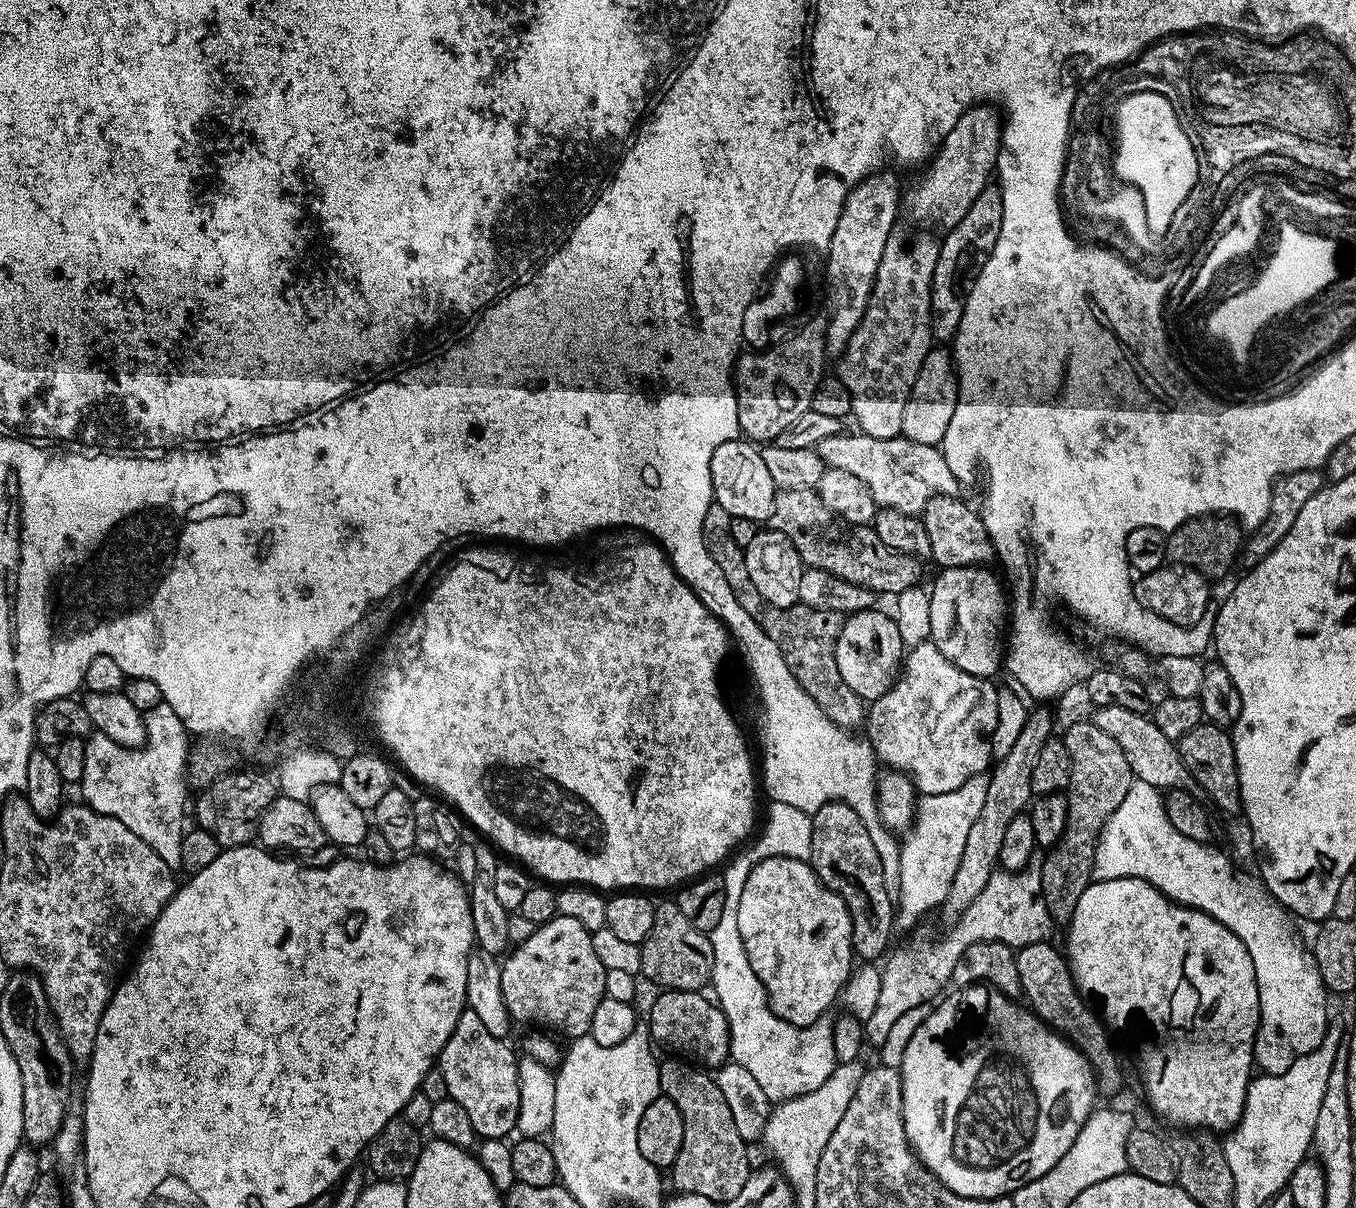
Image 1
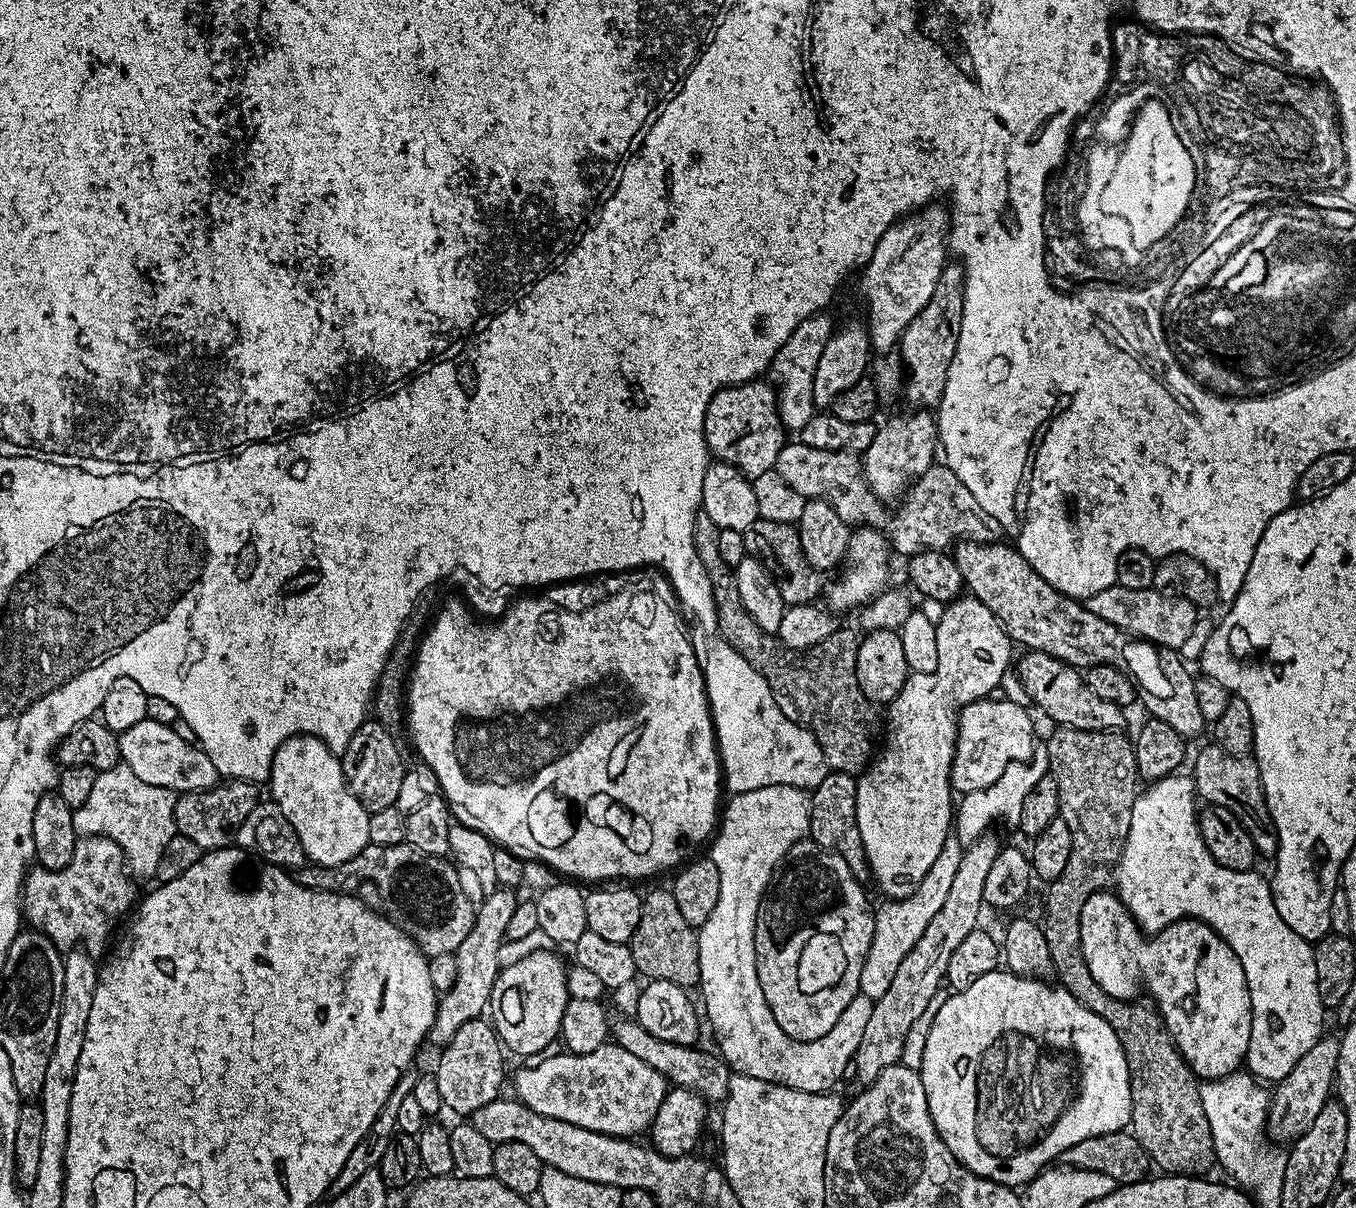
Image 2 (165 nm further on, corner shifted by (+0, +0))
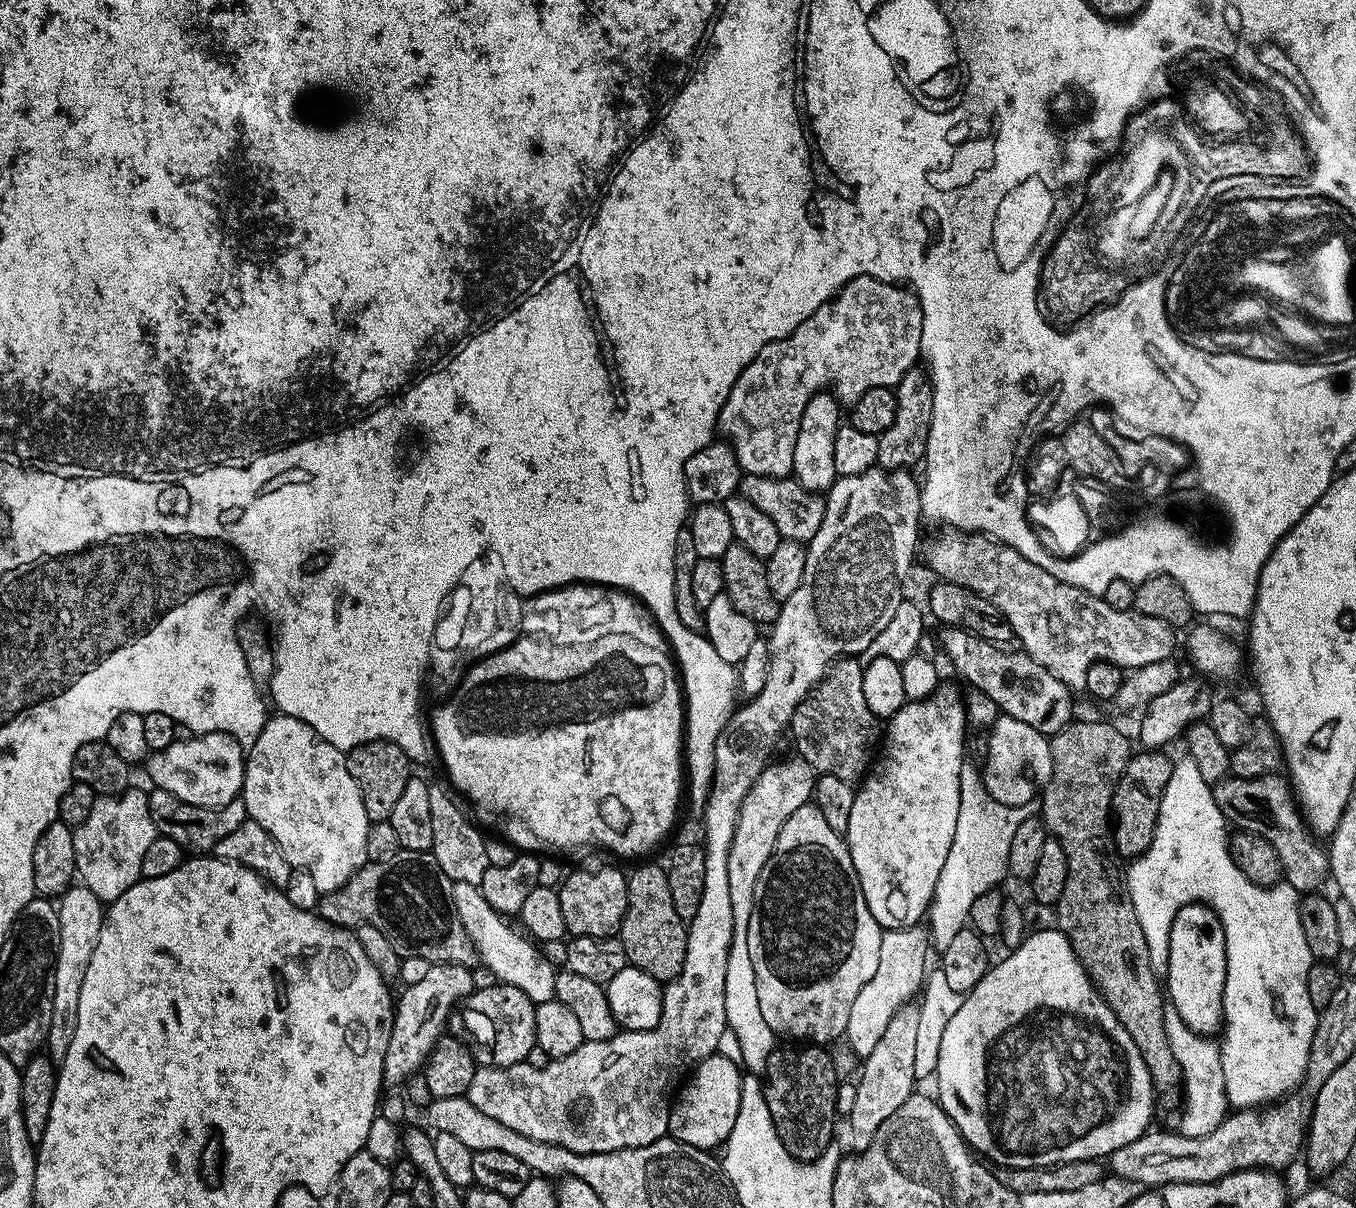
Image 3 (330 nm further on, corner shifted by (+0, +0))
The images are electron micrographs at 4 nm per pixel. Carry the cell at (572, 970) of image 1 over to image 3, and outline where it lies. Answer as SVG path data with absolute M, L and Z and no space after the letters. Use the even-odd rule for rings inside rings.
M492 982L489 988L477 987L463 1001L459 1012L465 1030L472 1035L471 1043L481 1044L492 1055L491 1063L495 1067L508 1068L511 1064L527 1061L536 1047L536 1005L518 990L518 986Z

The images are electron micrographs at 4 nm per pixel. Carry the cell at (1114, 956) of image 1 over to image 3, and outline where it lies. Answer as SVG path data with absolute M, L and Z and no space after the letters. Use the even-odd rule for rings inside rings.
M1185 904L1172 923L1168 939L1168 958L1166 961L1166 996L1170 1006L1178 1010L1178 1018L1186 1022L1190 1030L1200 1036L1215 1037L1224 1022L1224 987L1226 986L1226 938L1222 922L1216 917L1213 908L1207 904Z

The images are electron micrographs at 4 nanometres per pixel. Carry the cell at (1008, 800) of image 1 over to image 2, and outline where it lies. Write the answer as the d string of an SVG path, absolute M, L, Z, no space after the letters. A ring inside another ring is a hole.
M992 835L981 836L961 851L958 874L954 874L954 883L950 885L942 910L938 910L938 914L930 918L926 934L922 934L922 938L914 942L914 950L910 950L910 954L902 958L902 966L898 966L894 982L890 982L886 994L875 1000L855 1058L856 1080L862 1082L861 1085L872 1084L874 1078L878 1078L882 1070L886 1070L886 1066L901 1063L903 1046L906 1044L907 1034L910 1033L910 1026L923 1014L926 1006L930 1006L930 998L934 997L935 992L945 983L954 950L958 950L958 945L966 939L966 934L973 932L981 923L980 908L985 907L986 878L990 875L990 866L994 866L994 858L998 858L1002 847L1002 841Z

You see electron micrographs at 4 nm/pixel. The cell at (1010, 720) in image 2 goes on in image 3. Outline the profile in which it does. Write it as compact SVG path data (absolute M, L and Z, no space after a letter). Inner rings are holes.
M997 715L988 736L988 757L982 763L982 775L986 790L998 802L1011 808L1028 806L1032 799L1052 777L1052 746L1049 737L1042 735L1034 726L1018 722L1018 718Z

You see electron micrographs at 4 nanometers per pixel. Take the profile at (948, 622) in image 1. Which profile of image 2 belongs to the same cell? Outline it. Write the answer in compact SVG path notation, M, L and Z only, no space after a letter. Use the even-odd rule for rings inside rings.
M964 594L943 605L941 612L944 613L936 620L938 670L930 674L913 672L909 675L900 693L886 708L888 741L885 744L883 741L882 751L869 767L859 773L856 781L856 821L858 834L862 834L862 846L866 850L868 870L871 879L876 879L877 886L885 892L885 897L894 900L914 894L918 882L926 878L926 870L934 866L938 854L942 854L942 846L953 831L954 789L950 770L956 753L956 725L961 708L991 697L995 693L992 691L1003 685L1004 677L1009 675L1014 664L1014 642L998 618L994 618L990 606L970 594Z

